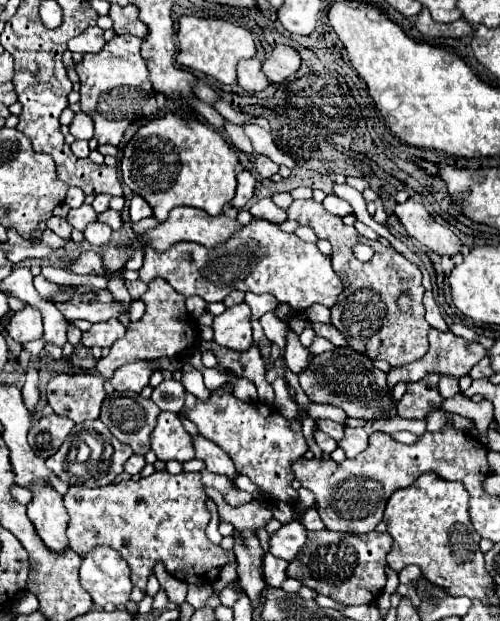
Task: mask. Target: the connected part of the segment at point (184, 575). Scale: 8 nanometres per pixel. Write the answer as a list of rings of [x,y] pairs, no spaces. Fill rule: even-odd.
[[[155,471],[151,477],[143,477],[141,481],[129,479],[129,481],[111,483],[111,485],[95,487],[95,489],[71,485],[65,495],[65,507],[71,517],[69,529],[67,529],[69,547],[77,555],[83,555],[85,551],[89,551],[95,545],[101,545],[101,543],[111,545],[127,559],[129,569],[131,569],[131,581],[141,591],[145,589],[147,579],[153,573],[153,567],[157,565],[157,561],[163,561],[167,573],[171,573],[173,577],[177,577],[181,581],[187,581],[193,585],[203,585],[203,583],[211,585],[219,577],[221,569],[227,563],[233,563],[233,553],[221,549],[219,545],[213,545],[207,539],[205,527],[211,519],[211,513],[205,507],[205,499],[207,499],[207,495],[203,493],[201,475],[185,473],[185,471],[179,475],[171,475],[167,471]]]

